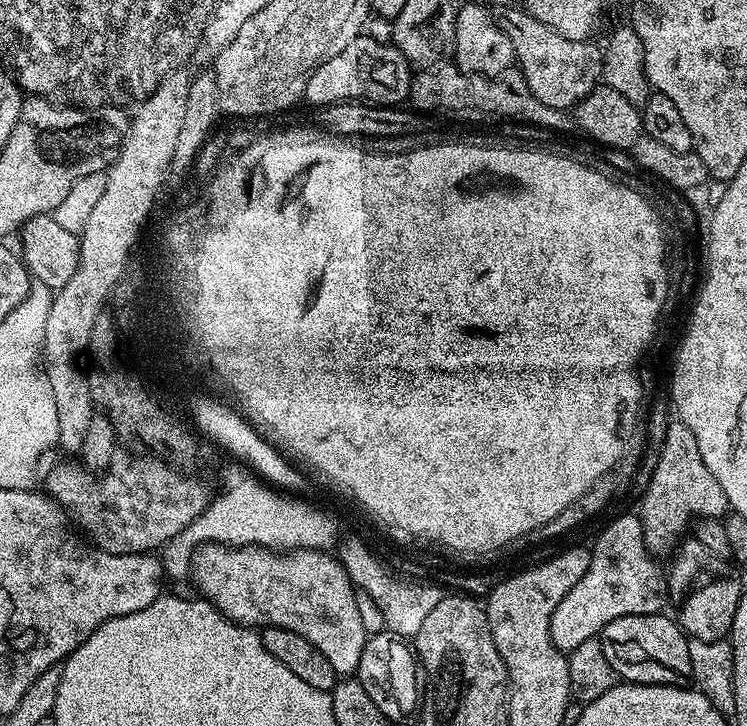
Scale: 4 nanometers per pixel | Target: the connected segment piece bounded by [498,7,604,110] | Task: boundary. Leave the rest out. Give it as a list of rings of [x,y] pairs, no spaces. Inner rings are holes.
[[[504,8],[498,12],[500,28],[508,37],[516,51],[516,60],[520,72],[526,78],[530,90],[534,90],[534,98],[538,102],[546,102],[546,106],[561,110],[575,109],[576,103],[590,90],[601,83],[604,75],[604,57],[601,49],[588,40],[575,40],[558,34],[558,30],[550,30],[538,18],[529,12],[516,8]]]

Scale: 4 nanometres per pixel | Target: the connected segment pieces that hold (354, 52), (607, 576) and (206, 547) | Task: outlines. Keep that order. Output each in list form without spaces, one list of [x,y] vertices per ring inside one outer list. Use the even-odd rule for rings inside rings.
[[[361,34],[354,38],[354,42],[350,42],[350,46],[346,46],[346,50],[322,62],[322,66],[310,74],[303,99],[309,100],[316,110],[325,108],[327,104],[341,104],[347,100],[367,102],[372,106],[396,106],[392,104],[400,104],[403,100],[405,103],[409,99],[413,75],[413,65],[408,63],[395,44],[383,44],[367,34]]]
[[[639,515],[620,516],[600,532],[596,545],[591,545],[590,566],[582,574],[582,582],[558,602],[558,610],[550,618],[550,638],[562,653],[578,650],[581,642],[595,640],[614,618],[655,616],[669,603],[668,578],[646,546]]]
[[[202,544],[192,555],[190,580],[196,583],[200,591],[197,593],[210,601],[227,620],[233,620],[245,628],[263,626],[294,630],[313,643],[315,648],[322,650],[326,658],[330,658],[330,666],[334,666],[337,677],[348,678],[355,673],[370,632],[364,629],[364,616],[356,601],[357,589],[335,555],[314,548],[273,550],[255,546],[233,548],[227,544]]]

